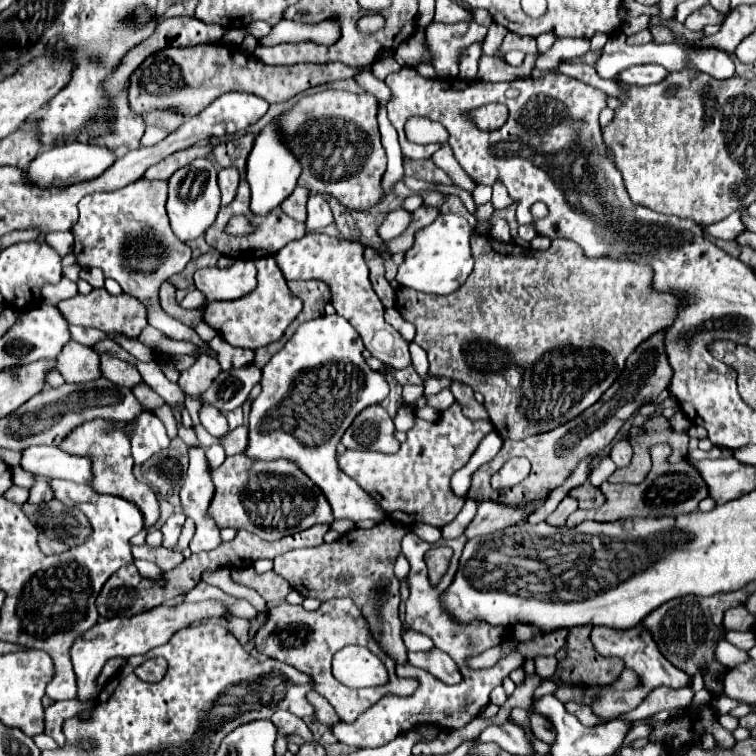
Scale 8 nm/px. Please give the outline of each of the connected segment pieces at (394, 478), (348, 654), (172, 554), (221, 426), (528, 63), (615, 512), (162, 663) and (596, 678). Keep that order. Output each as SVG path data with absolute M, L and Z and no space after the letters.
M454 401L448 409L440 411L438 421L424 421L414 417L414 427L406 433L406 441L398 453L384 455L374 451L350 451L338 455L338 465L344 473L358 481L358 485L386 511L386 515L406 527L414 523L428 523L438 529L448 525L460 513L464 499L450 487L450 477L462 469L480 441L492 433L490 421L466 419L460 403Z
M344 647L338 651L334 655L332 673L340 683L354 689L378 687L388 679L382 661L368 649L360 647Z
M148 545L133 546L132 554L136 559L156 563L162 571L170 569L172 565L176 567L176 565L184 559L182 553L177 553L176 551L164 547L148 547Z
M200 405L200 421L202 425L214 435L224 435L228 431L228 423L224 419L224 415L220 415L220 411L216 407L210 407L210 405Z
M528 53L524 63L520 67L512 67L502 59L496 57L488 57L482 55L480 57L480 71L478 71L478 79L482 81L514 81L520 77L528 77L532 71L534 61L540 57L542 53Z
M660 443L654 447L654 467L650 469L650 473L646 475L646 479L640 485L632 485L632 483L608 483L604 481L600 485L602 493L606 495L606 503L598 509L576 509L566 525L568 527L576 527L578 523L586 521L586 519L594 519L594 521L616 521L616 519L626 519L626 517L664 517L664 515L682 515L682 513L690 513L698 509L698 503L708 497L708 489L706 483L702 481L702 477L698 475L698 471L688 465L686 461L680 461L676 465L670 465L666 461L666 457L670 455L670 447Z
M163 657L151 659L135 669L135 674L146 682L160 681L167 671L167 662Z
M574 627L568 635L568 657L560 661L554 681L560 687L570 685L610 685L624 663L618 657L602 657L590 641L592 627Z

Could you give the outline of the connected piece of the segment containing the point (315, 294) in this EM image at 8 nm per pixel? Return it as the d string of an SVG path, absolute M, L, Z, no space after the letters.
M288 281L288 287L296 297L300 297L304 301L304 309L302 309L302 315L298 315L298 319L294 319L294 323L290 323L290 327L286 329L286 335L282 339L288 339L300 323L320 317L324 313L322 307L330 301L330 289L322 281Z

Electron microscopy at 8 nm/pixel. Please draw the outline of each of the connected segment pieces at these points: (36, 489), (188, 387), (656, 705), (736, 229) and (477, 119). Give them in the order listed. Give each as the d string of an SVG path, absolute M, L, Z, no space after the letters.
M36 477L36 483L34 487L30 489L30 503L42 503L42 501L50 501L54 497L54 491L50 491L50 485L48 485L48 479L42 479L42 477Z
M202 355L190 369L184 369L180 373L178 385L186 395L200 395L218 377L220 371L222 371L222 367L218 367L216 359Z
M690 687L678 689L678 691L670 691L670 689L656 689L652 691L636 709L632 709L630 713L622 715L620 719L628 719L628 721L640 721L646 719L650 715L656 715L664 709L686 709L692 701L692 691Z
M732 213L730 217L726 217L724 221L718 221L714 227L704 227L706 235L714 235L720 239L734 239L740 231L744 231L744 225L740 221L740 213Z
M490 103L472 113L472 121L480 129L500 129L508 119L508 107L502 103Z

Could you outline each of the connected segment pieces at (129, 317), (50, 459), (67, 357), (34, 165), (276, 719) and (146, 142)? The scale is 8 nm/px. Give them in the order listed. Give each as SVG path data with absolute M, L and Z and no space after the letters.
M92 289L88 295L78 293L70 299L60 301L56 307L69 324L75 325L75 320L77 320L77 323L85 328L100 329L102 333L108 333L108 335L120 333L128 339L138 339L142 329L148 325L148 319L146 319L148 311L146 311L146 305L142 305L140 299L134 299L126 293L114 297L106 289Z
M28 447L22 451L20 467L48 479L68 479L74 483L90 481L90 461L86 457L68 455L58 447Z
M76 341L66 343L60 355L56 357L56 369L66 379L66 383L78 383L88 379L98 379L100 371L100 357L86 345Z
M78 141L60 143L50 149L44 149L38 157L34 157L30 161L30 165L26 167L26 183L40 187L42 191L56 189L56 187L70 187L74 183L98 177L100 173L104 173L112 165L112 161L114 161L112 151L108 151L104 147L86 145L86 143L78 143Z
M277 710L271 721L278 728L278 737L284 737L284 734L299 734L305 741L315 740L304 721L286 710Z
M154 125L146 127L145 133L140 141L141 146L152 146L162 141L169 135L169 131L163 127L158 128Z

